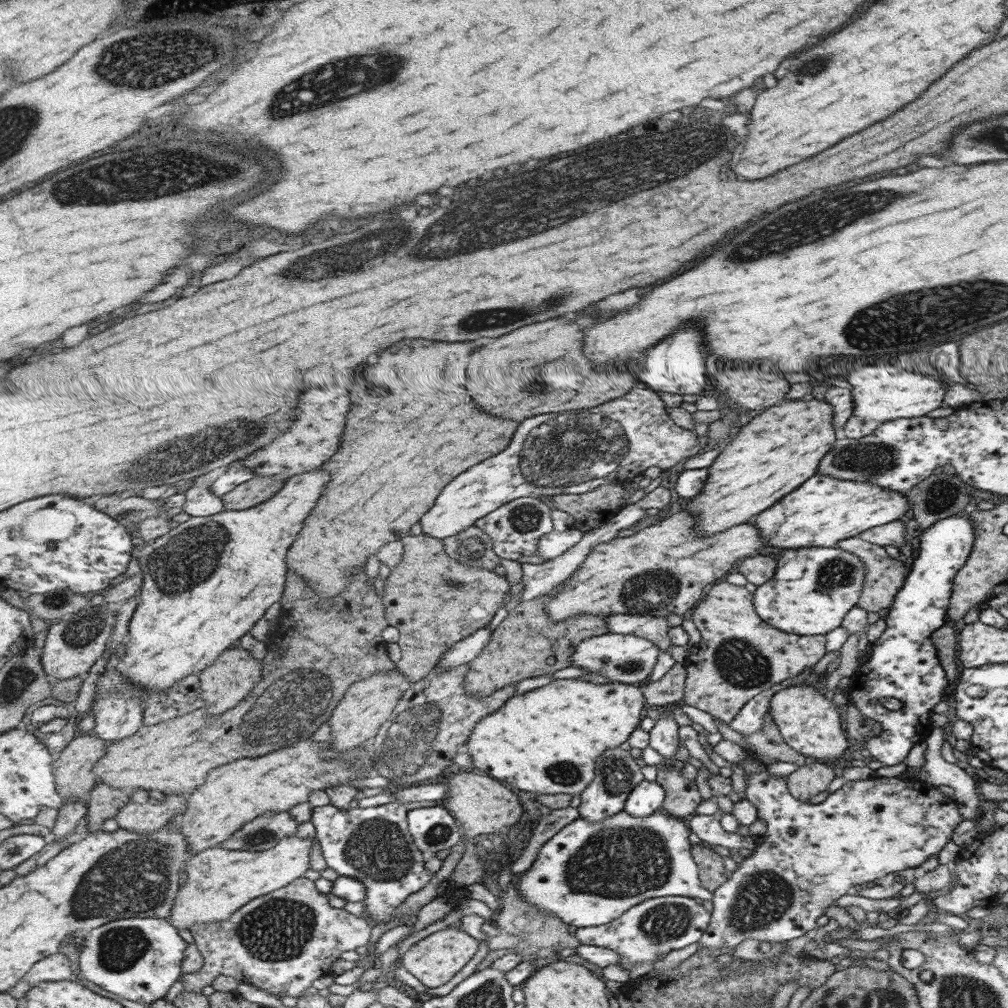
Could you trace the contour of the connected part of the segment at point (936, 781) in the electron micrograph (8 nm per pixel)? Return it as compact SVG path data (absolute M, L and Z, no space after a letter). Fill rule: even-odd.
M933 727L929 731L929 734L924 740L926 748L923 753L923 766L921 766L921 770L917 772L916 778L922 782L922 784L928 784L934 788L937 788L939 785L950 786L953 789L953 800L957 803L962 820L975 820L984 809L985 803L979 796L977 790L975 790L975 782L965 774L964 770L953 764L949 764L949 762L945 762L945 759L942 757L942 744L947 737L949 737L949 734L943 735L941 727Z

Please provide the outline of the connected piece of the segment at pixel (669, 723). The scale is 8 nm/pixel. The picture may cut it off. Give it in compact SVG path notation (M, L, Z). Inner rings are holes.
M667 706L655 708L652 711L655 725L650 730L650 747L659 752L663 758L673 760L673 754L681 746L679 740L679 724L673 718L673 711Z

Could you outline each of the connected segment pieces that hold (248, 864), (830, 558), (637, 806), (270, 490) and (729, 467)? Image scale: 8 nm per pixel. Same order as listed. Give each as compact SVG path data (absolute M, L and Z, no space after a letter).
M299 835L282 838L277 846L272 849L251 852L248 850L229 850L221 846L202 850L194 855L186 866L187 878L180 884L175 906L169 919L178 929L189 931L193 925L208 922L227 921L239 909L243 909L248 902L255 898L283 889L291 885L297 879L305 876L307 870L311 870L311 846L312 838L301 838Z
M804 548L799 550L781 550L776 556L773 576L756 586L752 593L753 606L761 619L777 630L800 636L825 635L841 625L847 611L856 605L864 581L864 567L857 556L835 548Z
M643 779L627 799L624 810L636 817L644 817L663 807L666 790L656 780Z
M256 476L229 492L223 499L224 505L227 510L234 511L255 508L271 500L271 496L275 496L283 484L285 482L279 478Z
M823 399L783 400L779 405L763 409L759 415L755 415L729 440L729 445L720 453L713 466L710 466L708 483L701 495L695 499L681 501L683 508L691 509L693 516L697 516L697 536L709 538L752 522L757 514L764 513L769 506L776 505L782 497L804 485L804 482L816 473L821 458L834 445L836 439L833 430L831 406Z

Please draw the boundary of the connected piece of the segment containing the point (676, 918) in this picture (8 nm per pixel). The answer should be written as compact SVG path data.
M650 898L607 925L577 929L575 935L583 945L616 950L622 956L618 962L619 967L631 971L643 962L652 960L655 963L661 954L669 954L673 950L681 950L699 942L707 932L711 920L712 913L709 914L707 908L703 908L702 903L695 902L694 898Z

